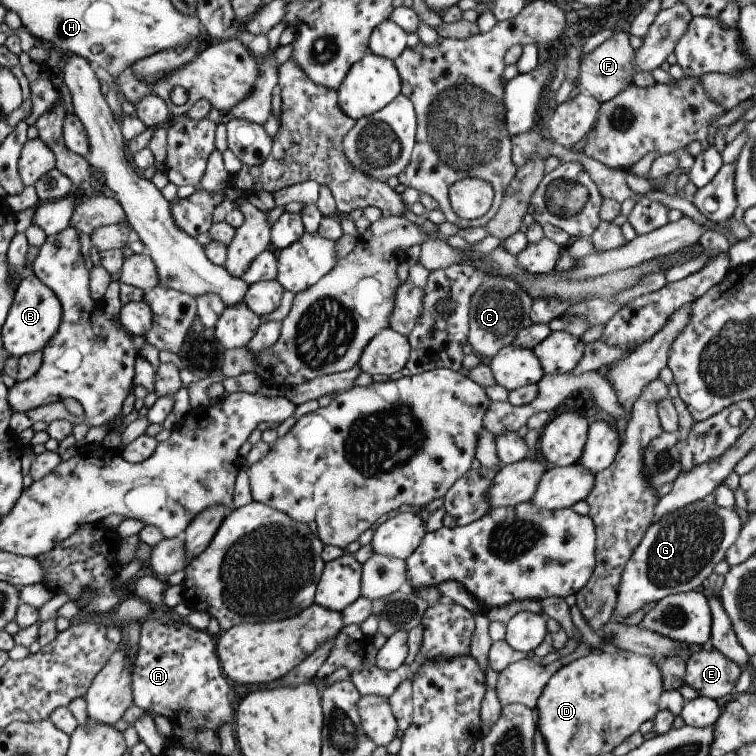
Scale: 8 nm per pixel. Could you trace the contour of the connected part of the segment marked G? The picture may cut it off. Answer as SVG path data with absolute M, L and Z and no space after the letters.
M704 498L653 521L620 574L614 614L625 617L667 595L700 590L713 566L737 538L739 526L739 517L732 508L721 508Z

